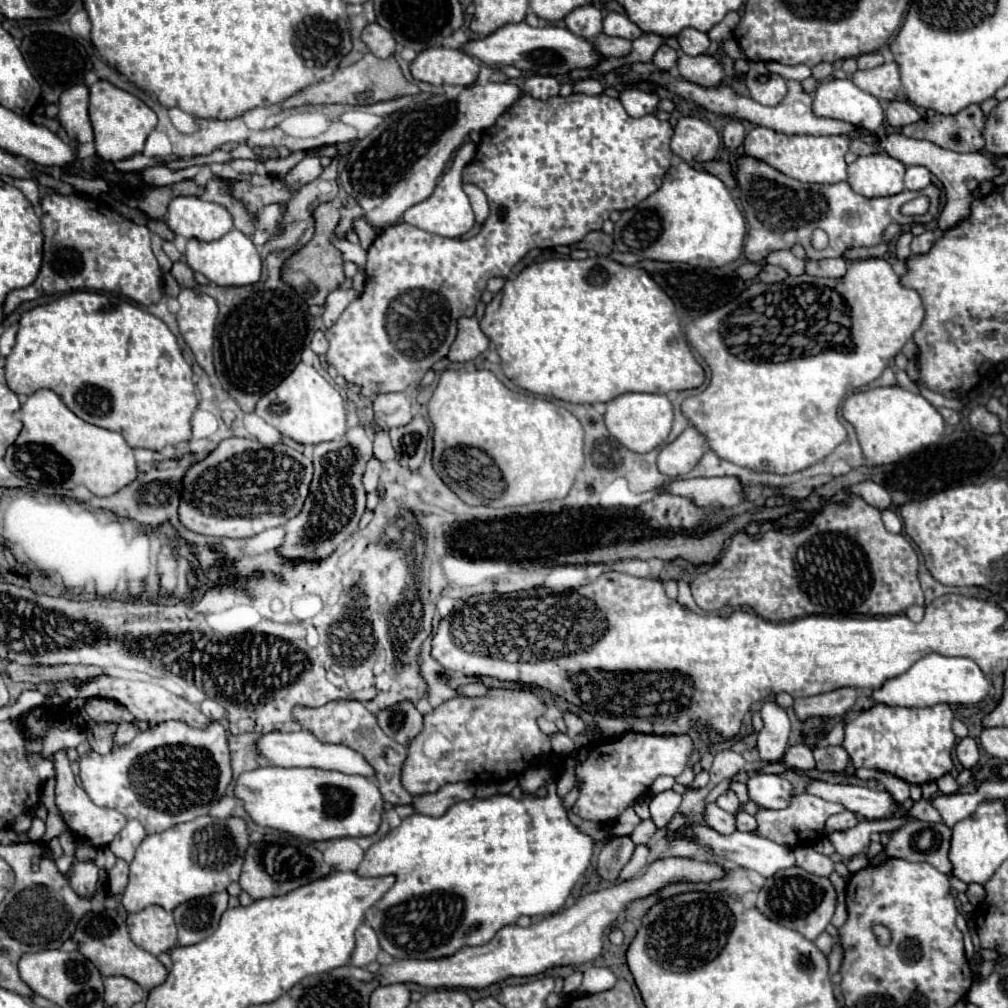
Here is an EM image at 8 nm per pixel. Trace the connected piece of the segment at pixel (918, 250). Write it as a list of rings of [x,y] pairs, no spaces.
[[[924,232],[924,234],[916,236],[916,238],[912,240],[912,254],[914,254],[914,256],[926,254],[926,252],[932,248],[934,242],[936,242],[936,234],[934,234],[934,232]]]

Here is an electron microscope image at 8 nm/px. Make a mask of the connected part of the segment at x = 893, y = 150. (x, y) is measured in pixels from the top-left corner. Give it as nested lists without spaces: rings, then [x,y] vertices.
[[[886,132],[882,138],[878,138],[878,148],[886,152],[892,158],[898,158],[906,166],[926,166],[946,188],[946,206],[938,218],[938,228],[942,232],[954,228],[958,222],[966,220],[970,216],[970,204],[972,204],[972,192],[982,180],[992,180],[996,174],[1000,174],[1000,168],[992,162],[986,154],[958,154],[952,150],[944,150],[928,140],[916,140],[910,136],[902,136],[900,132]]]

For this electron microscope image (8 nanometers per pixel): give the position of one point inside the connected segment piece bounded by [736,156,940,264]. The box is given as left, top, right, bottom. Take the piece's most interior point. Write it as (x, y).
(781, 211)

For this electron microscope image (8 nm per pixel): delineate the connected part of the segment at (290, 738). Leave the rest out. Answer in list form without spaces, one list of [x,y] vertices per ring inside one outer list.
[[[304,730],[262,734],[256,740],[256,748],[258,748],[258,754],[272,766],[284,766],[284,768],[302,766],[302,768],[338,770],[338,772],[344,772],[344,774],[360,774],[360,776],[372,778],[372,766],[358,752],[352,752],[350,748],[338,746],[338,744],[320,744],[320,740],[316,740],[310,732],[304,732]]]

